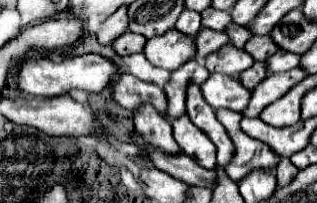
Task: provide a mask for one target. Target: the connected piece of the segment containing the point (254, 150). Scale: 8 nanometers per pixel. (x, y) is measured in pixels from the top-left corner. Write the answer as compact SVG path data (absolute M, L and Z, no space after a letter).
M219 108L215 110L215 114L235 144L235 156L225 166L225 172L233 182L243 180L249 172L253 172L253 168L269 168L269 170L277 168L277 160L281 158L265 142L253 140L251 136L241 132L239 112L229 112L227 108Z

